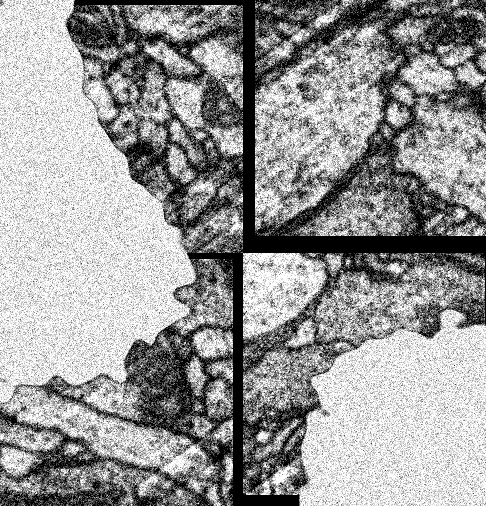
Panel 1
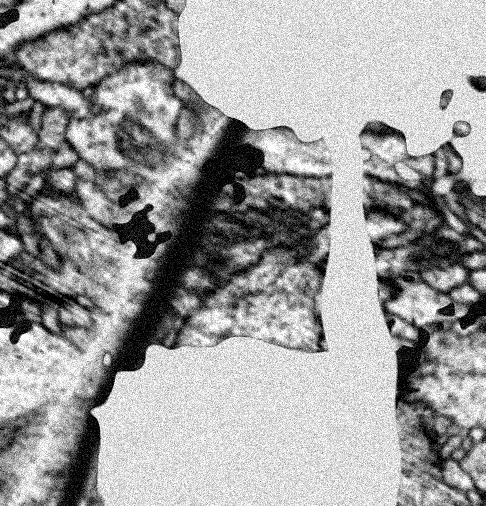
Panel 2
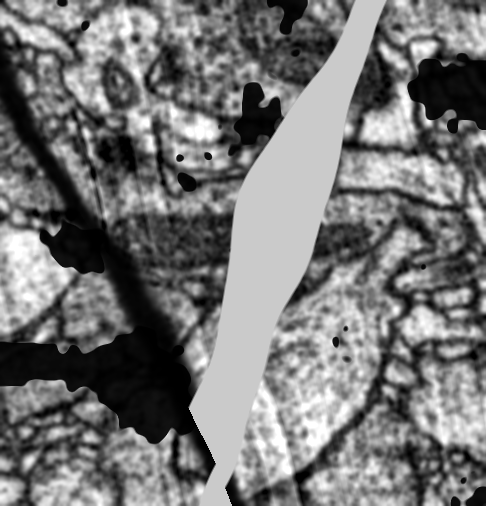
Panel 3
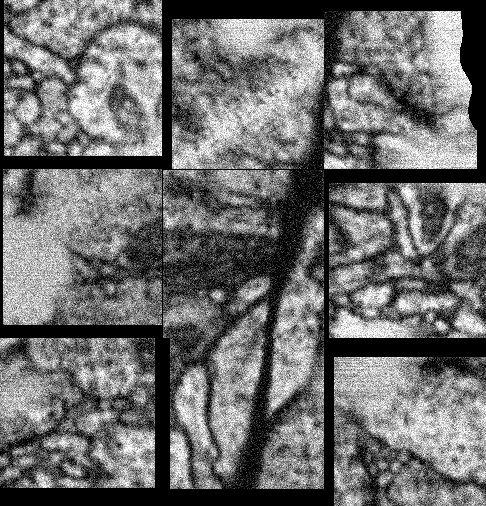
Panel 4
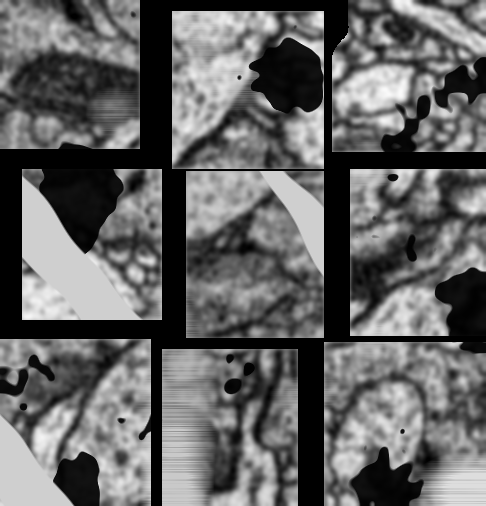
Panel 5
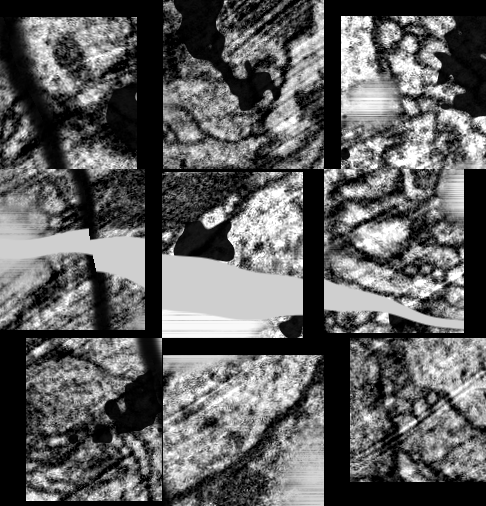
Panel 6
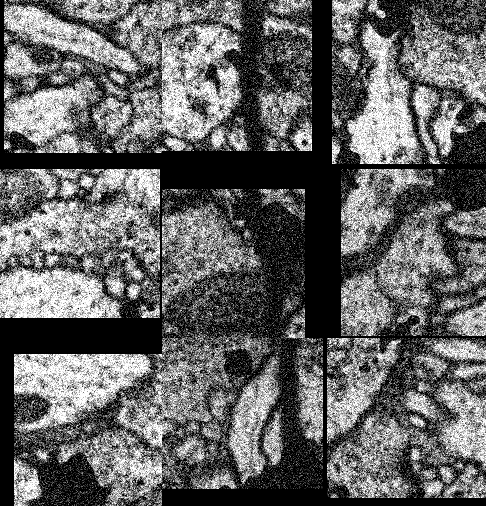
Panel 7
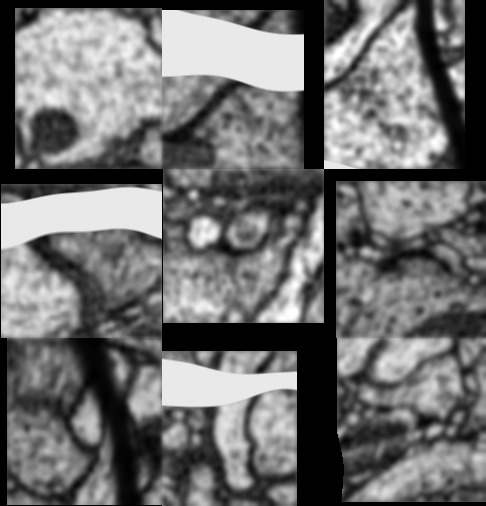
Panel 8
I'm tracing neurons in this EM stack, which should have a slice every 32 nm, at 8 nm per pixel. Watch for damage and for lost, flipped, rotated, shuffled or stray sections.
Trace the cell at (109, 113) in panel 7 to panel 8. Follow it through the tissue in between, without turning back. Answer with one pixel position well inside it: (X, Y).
(477, 338)

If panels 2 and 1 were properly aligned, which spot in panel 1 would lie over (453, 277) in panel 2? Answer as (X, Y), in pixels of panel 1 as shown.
(464, 54)

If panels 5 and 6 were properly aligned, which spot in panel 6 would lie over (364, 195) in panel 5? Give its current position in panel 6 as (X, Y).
(235, 113)

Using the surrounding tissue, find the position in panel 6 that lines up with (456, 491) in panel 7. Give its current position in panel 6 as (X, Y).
(430, 427)

